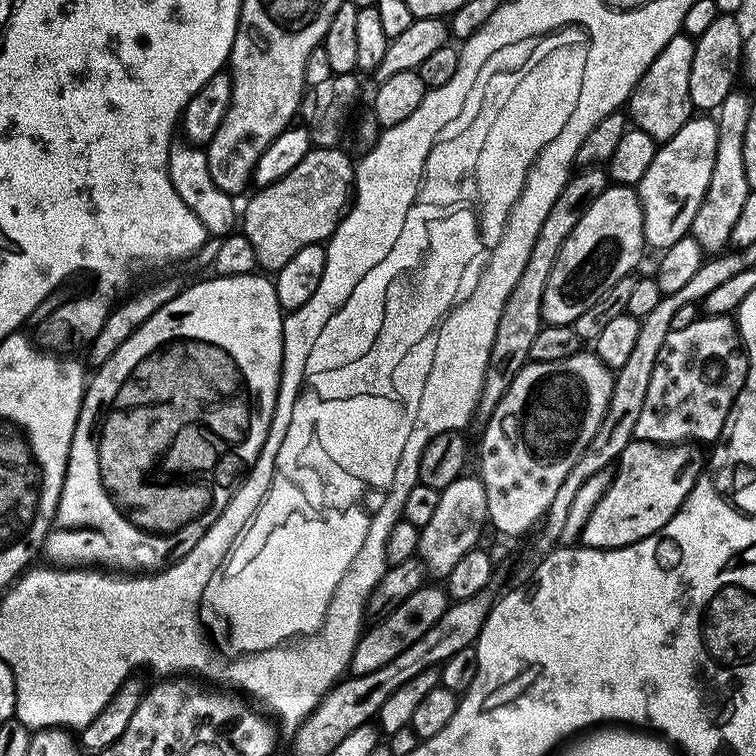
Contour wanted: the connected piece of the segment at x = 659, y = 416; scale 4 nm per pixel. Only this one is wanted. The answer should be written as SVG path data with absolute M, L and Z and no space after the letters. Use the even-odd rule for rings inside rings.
M705 315L690 322L690 326L682 326L682 330L668 332L650 374L650 386L646 389L646 402L642 402L642 414L638 414L635 439L676 442L681 438L700 438L696 436L719 437L746 382L747 373L748 354L742 343L741 330L731 315Z

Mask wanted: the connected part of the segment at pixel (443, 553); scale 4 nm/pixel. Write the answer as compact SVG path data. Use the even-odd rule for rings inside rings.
M460 475L454 483L446 486L440 493L438 510L426 526L420 529L420 546L418 559L424 566L424 571L429 577L440 576L447 578L450 570L462 559L462 554L481 543L480 531L488 520L488 507L486 506L486 490L480 481L479 475Z

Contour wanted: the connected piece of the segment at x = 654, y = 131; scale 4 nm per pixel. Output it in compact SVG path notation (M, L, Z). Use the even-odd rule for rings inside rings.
M686 35L675 36L662 46L658 58L650 62L646 74L634 86L626 105L631 123L641 128L650 138L663 142L674 138L688 120L693 119L694 109L690 98L690 62L694 62L695 39Z

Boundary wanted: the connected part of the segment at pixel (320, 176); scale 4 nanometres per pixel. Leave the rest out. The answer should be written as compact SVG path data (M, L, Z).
M313 147L290 174L253 191L248 205L242 208L242 235L250 242L257 265L265 273L280 272L298 250L332 239L354 192L354 160L341 148Z

